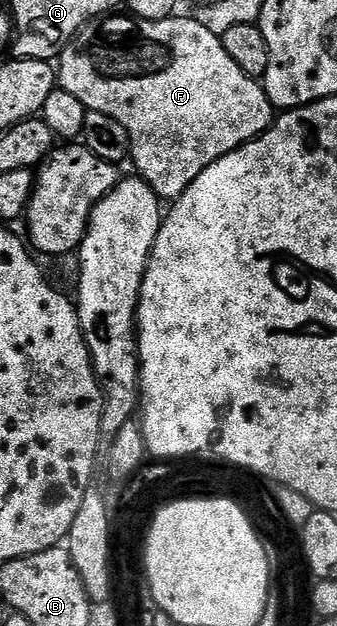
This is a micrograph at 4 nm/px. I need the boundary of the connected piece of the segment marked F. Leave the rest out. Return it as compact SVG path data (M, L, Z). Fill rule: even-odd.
M111 18L84 27L59 52L58 86L81 101L88 112L96 111L121 125L127 135L129 163L135 166L134 174L143 179L160 200L177 200L213 161L237 150L242 143L259 138L271 126L271 102L262 86L250 79L231 60L229 53L225 53L222 38L205 29L198 18Z

